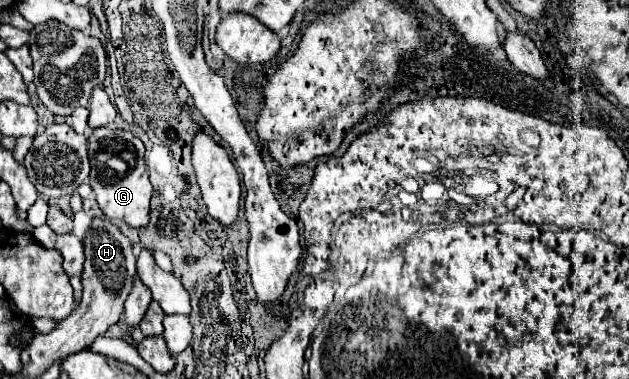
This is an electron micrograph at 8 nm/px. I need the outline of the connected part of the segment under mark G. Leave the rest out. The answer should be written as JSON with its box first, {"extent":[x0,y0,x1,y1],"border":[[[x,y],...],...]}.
{"extent":[88,129,152,227],"border":[[[94,129],[88,137],[88,153],[90,153],[90,185],[96,193],[96,201],[106,217],[122,219],[130,227],[148,225],[150,213],[150,197],[152,185],[148,179],[148,169],[144,165],[144,143],[134,137],[130,131],[122,129]]]}

